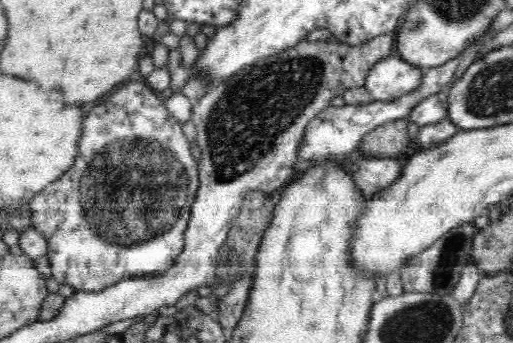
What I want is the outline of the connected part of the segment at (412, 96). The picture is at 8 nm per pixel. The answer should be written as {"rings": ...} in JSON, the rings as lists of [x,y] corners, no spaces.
{"rings":[[[464,53],[452,61],[444,63],[436,68],[422,69],[424,78],[421,85],[415,91],[409,92],[401,99],[395,101],[377,101],[363,106],[345,105],[341,107],[328,106],[326,110],[318,114],[311,122],[308,122],[306,135],[304,135],[300,159],[326,163],[326,161],[345,160],[359,154],[359,144],[364,135],[380,124],[408,116],[413,107],[422,99],[440,92],[451,83],[454,73],[460,64]]]}

